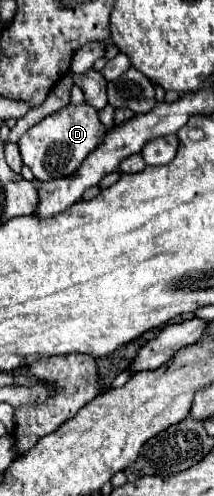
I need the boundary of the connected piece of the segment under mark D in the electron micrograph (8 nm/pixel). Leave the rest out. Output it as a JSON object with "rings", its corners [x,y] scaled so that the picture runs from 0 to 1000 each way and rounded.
{"rings":[[[341,212],[276,220],[248,232],[220,232],[201,244],[154,252],[98,280],[89,280],[89,304],[107,329],[154,345],[154,353],[182,365],[238,365],[341,353],[369,333],[397,325],[397,317],[444,304],[500,272],[500,256],[463,244],[453,220],[425,212]]]}

